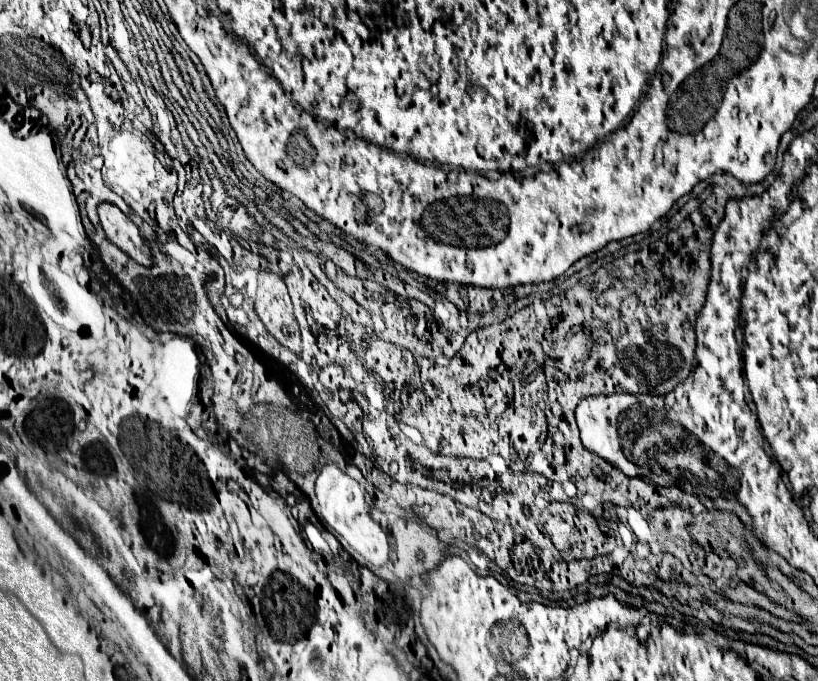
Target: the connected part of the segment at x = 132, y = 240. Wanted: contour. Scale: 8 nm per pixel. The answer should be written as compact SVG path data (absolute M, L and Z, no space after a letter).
M101 203L99 205L99 217L103 231L109 241L113 241L119 249L123 249L133 261L141 265L153 265L153 255L149 249L149 243L141 235L139 227L125 215L121 213L115 205Z

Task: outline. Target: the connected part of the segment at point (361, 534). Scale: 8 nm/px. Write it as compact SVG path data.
M325 463L319 469L319 477L315 481L315 493L317 493L321 515L323 515L325 523L333 531L337 531L371 565L383 567L387 563L387 535L371 519L369 507L363 499L363 487L355 479L351 479L347 473L343 473L335 463Z

